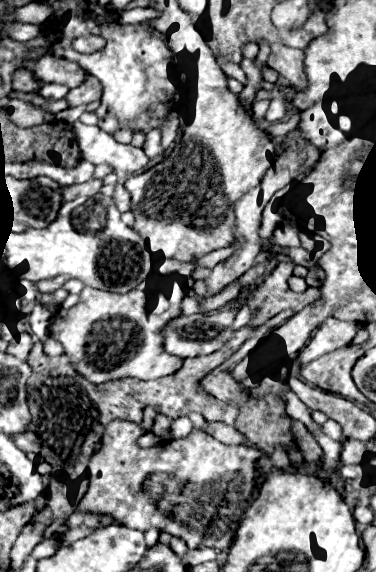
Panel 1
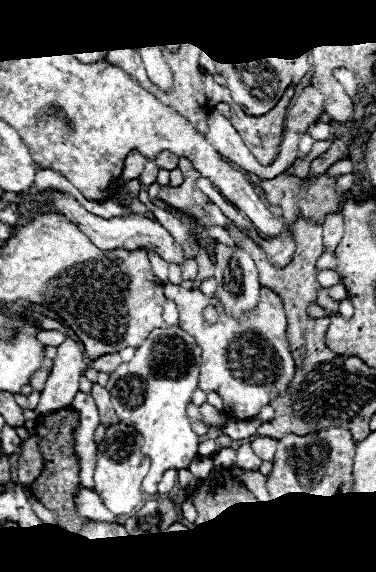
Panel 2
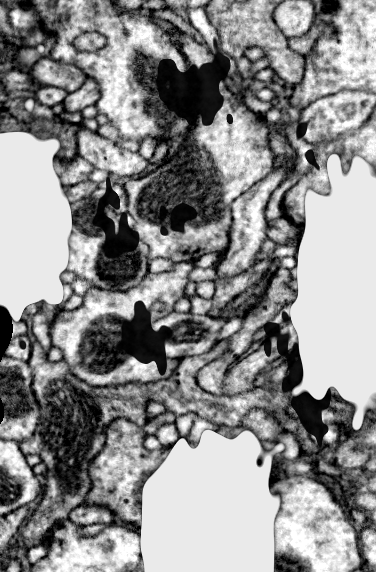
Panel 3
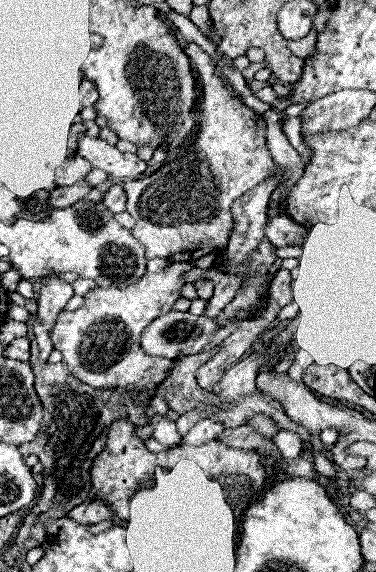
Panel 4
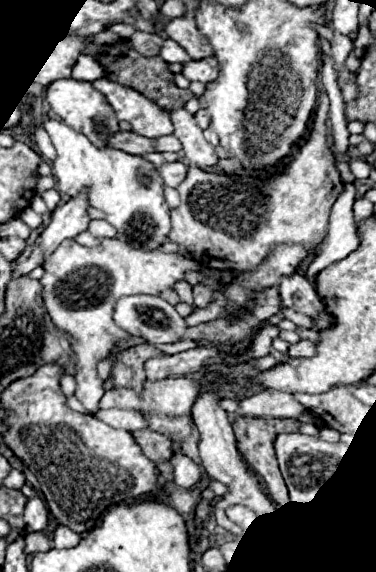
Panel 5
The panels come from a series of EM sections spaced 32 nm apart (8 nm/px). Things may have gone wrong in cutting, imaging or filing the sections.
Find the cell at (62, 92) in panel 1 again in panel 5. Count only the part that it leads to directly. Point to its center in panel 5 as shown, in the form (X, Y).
(170, 52)

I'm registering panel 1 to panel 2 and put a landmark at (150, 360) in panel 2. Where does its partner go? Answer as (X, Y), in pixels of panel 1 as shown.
(118, 241)

